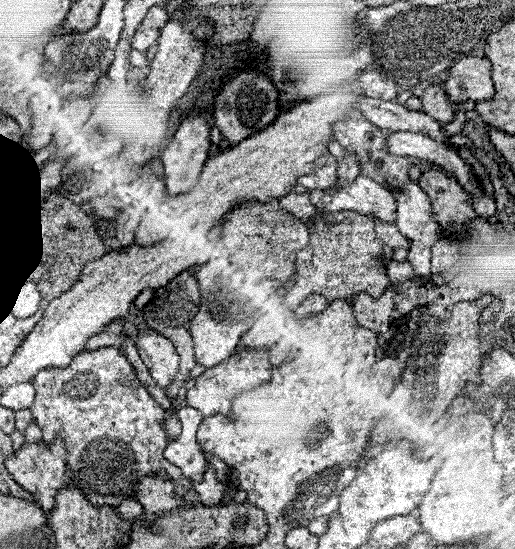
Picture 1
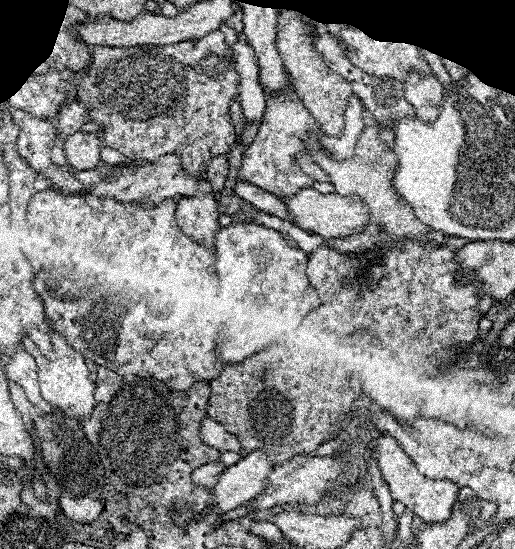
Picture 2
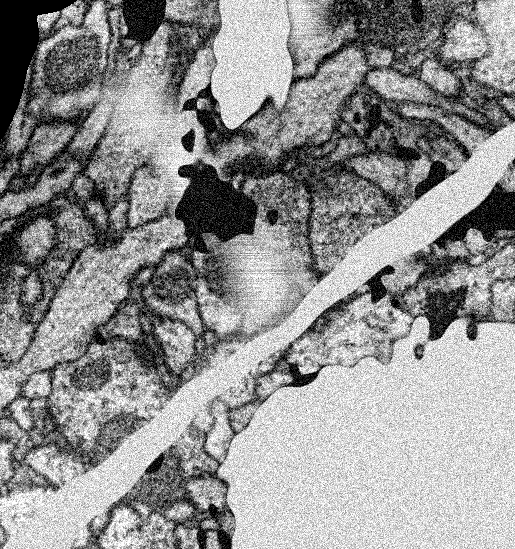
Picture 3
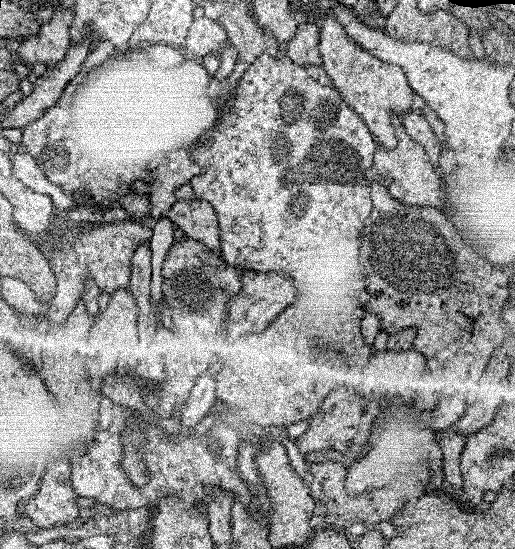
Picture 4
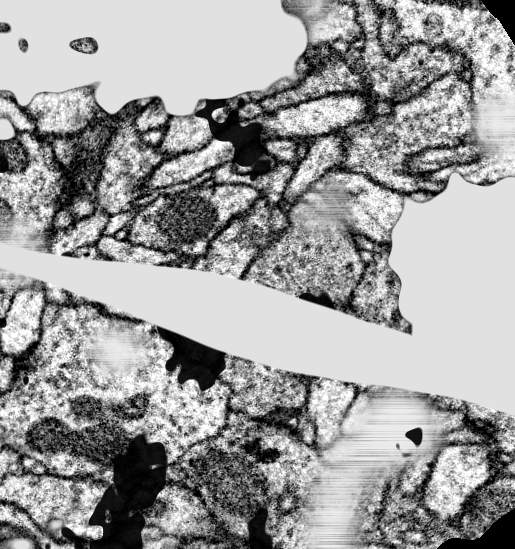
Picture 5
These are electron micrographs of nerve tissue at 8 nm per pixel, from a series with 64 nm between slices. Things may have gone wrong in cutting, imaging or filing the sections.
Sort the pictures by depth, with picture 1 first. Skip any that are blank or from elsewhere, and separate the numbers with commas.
1, 3, 5, 4, 2

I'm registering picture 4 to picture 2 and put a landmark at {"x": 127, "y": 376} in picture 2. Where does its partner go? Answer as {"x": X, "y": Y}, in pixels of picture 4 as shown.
{"x": 367, "y": 213}

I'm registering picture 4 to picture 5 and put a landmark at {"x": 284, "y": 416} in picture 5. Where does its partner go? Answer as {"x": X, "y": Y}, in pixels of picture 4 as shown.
{"x": 370, "y": 333}

